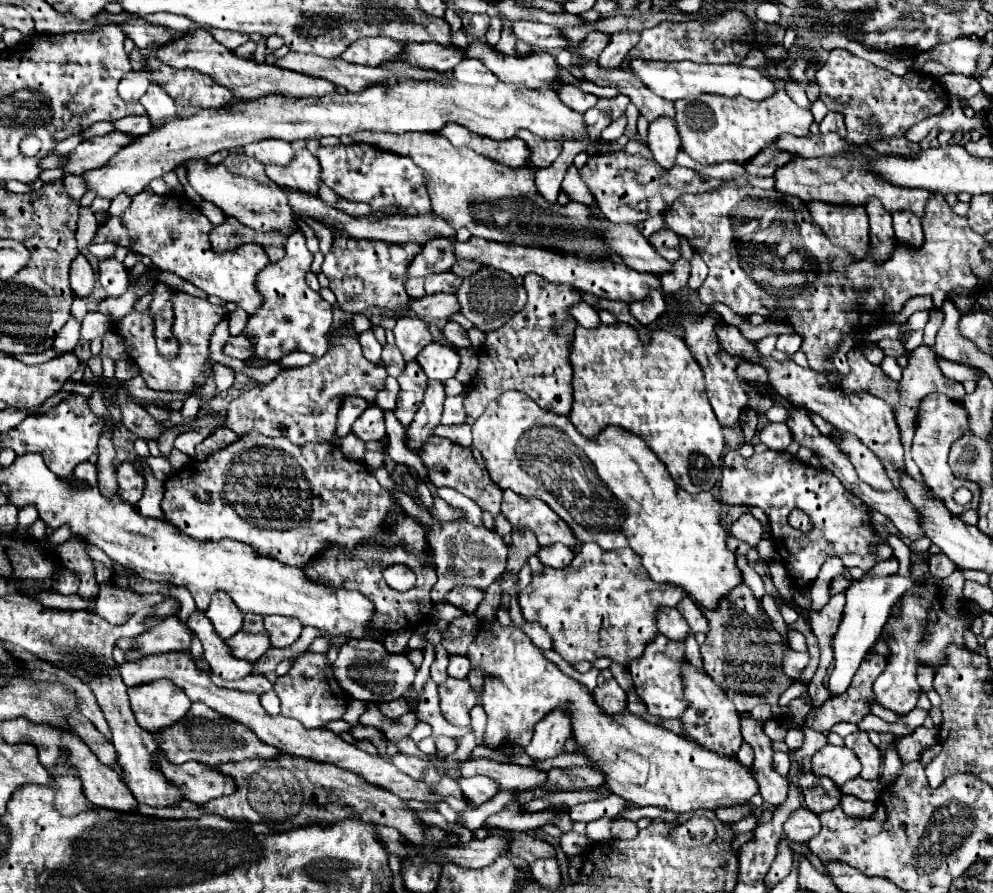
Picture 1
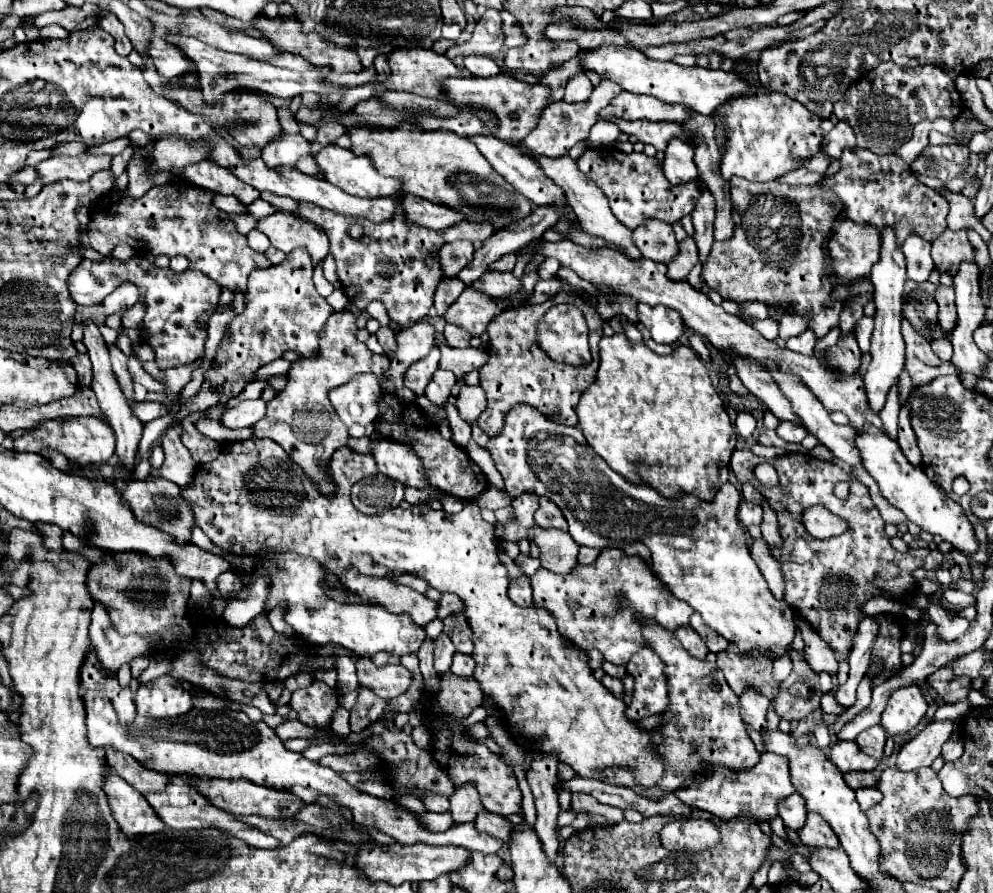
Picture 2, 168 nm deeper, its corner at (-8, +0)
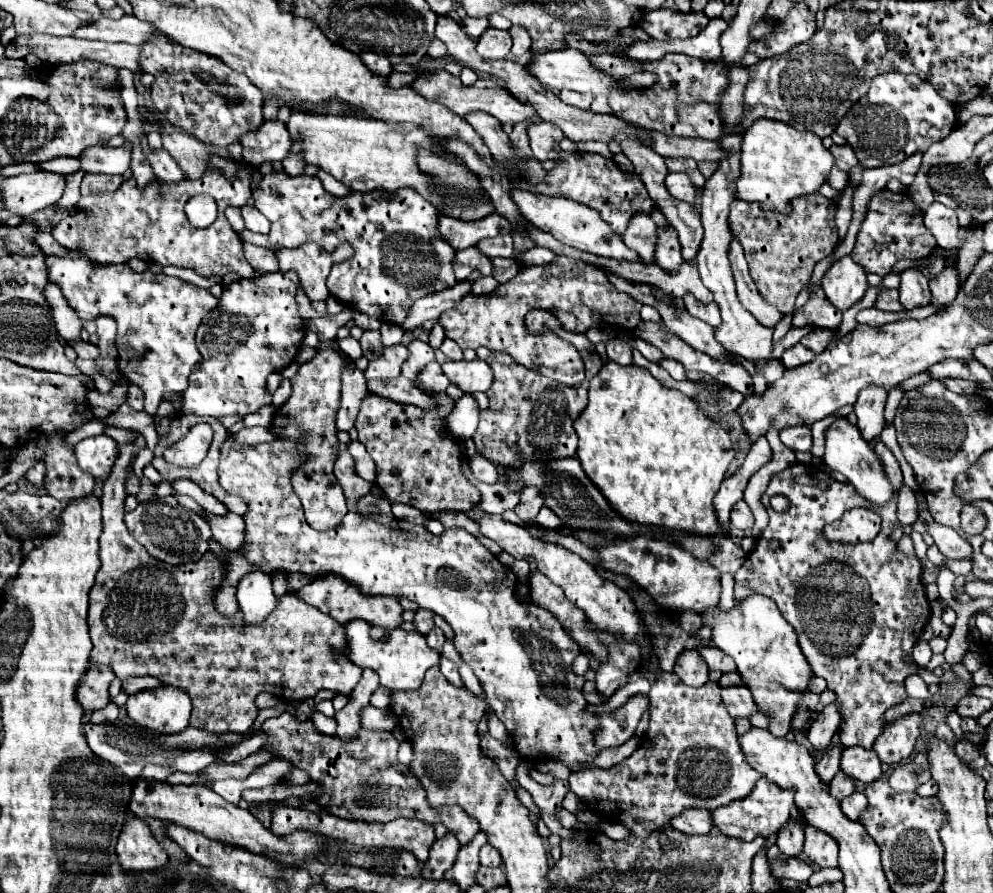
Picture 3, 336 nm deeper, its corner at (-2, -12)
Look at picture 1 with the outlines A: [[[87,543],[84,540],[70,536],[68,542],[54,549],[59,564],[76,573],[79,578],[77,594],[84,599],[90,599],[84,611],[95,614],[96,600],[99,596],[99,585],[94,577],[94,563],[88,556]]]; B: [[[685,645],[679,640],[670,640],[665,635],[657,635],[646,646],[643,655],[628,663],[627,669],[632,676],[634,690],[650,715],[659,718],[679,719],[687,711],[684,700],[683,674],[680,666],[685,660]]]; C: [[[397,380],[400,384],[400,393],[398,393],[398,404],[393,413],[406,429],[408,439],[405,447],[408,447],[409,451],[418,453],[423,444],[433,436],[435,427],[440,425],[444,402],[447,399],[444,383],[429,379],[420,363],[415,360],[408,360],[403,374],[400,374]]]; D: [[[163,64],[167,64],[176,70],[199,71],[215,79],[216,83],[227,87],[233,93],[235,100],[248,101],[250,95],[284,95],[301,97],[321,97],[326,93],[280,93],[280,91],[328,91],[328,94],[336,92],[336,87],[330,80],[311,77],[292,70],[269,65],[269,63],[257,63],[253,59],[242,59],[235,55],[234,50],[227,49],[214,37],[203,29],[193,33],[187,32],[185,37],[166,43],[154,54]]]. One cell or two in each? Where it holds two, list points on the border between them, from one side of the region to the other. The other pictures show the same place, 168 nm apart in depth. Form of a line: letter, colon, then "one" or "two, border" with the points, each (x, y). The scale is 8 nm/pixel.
A: one
B: one
C: two, border (429, 379), (421, 402), (406, 429)
D: one

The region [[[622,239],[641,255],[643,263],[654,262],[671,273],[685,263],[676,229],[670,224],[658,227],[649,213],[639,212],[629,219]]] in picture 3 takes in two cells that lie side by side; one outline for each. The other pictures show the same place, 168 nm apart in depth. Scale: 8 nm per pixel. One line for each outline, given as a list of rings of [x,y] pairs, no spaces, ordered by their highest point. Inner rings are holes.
[[[639,212],[629,219],[628,228],[623,232],[622,239],[626,247],[641,255],[642,262],[652,264],[657,245],[658,226],[649,213]]]
[[[670,224],[658,227],[653,262],[671,273],[685,263],[677,231]]]

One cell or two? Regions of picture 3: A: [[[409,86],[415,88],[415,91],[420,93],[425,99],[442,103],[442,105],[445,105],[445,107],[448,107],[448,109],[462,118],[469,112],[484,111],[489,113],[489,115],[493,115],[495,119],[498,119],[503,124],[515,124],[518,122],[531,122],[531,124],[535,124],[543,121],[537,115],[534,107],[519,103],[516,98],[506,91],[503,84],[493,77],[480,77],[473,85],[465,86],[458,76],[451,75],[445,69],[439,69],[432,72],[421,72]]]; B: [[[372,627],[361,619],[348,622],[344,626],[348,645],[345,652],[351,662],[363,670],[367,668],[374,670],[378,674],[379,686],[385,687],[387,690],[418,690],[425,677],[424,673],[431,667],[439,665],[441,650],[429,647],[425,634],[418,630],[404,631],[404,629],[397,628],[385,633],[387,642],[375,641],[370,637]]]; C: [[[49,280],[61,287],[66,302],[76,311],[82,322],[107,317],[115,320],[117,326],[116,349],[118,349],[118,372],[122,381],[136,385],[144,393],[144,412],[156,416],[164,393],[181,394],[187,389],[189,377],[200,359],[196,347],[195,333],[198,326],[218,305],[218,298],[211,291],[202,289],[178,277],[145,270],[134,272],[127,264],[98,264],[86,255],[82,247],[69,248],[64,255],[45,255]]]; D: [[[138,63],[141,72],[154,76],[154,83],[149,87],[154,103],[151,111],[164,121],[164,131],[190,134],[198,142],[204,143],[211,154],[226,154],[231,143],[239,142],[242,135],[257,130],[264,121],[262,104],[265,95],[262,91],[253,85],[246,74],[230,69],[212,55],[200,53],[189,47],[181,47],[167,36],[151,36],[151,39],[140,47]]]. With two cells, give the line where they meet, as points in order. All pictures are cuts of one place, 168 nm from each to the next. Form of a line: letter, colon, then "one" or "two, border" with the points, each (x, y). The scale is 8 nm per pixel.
A: one
B: one
C: one
D: one

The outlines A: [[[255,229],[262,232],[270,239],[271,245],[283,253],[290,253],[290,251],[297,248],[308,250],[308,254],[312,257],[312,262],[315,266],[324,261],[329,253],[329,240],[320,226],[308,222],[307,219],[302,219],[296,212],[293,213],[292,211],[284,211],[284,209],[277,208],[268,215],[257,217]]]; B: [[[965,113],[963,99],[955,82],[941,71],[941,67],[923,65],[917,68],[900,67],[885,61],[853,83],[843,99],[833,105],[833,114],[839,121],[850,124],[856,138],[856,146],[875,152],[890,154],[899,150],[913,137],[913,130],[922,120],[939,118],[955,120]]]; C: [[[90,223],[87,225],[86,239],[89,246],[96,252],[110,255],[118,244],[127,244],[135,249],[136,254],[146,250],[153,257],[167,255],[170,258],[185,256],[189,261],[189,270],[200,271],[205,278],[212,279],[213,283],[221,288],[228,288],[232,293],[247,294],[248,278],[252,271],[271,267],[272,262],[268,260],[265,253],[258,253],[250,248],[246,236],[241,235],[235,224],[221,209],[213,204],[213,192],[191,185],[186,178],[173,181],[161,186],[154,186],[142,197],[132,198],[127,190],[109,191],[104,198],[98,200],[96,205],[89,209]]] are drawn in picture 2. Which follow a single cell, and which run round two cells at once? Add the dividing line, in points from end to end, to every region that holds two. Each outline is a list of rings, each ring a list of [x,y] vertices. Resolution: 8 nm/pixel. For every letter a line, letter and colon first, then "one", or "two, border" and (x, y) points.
A: one
B: one
C: one

